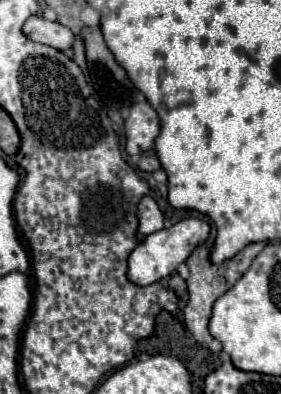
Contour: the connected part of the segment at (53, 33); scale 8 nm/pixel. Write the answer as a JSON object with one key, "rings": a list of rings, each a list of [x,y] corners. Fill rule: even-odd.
{"rings":[[[30,16],[26,20],[22,32],[38,44],[46,44],[46,46],[52,46],[58,50],[68,50],[74,42],[74,34],[66,26],[44,20],[42,16]]]}

